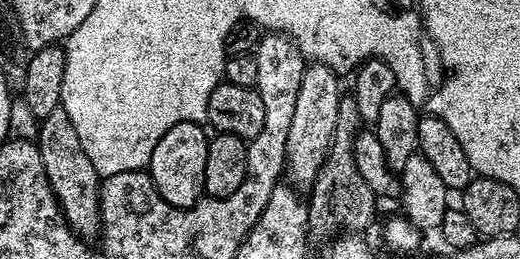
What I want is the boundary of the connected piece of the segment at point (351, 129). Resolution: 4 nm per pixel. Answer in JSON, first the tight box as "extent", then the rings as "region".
{"extent":[307,96,378,240],"region":[[[343,96],[340,109],[337,110],[336,129],[333,140],[329,145],[329,153],[321,168],[317,171],[316,181],[310,188],[307,207],[309,209],[309,236],[314,240],[331,238],[336,232],[347,231],[350,233],[365,232],[365,228],[373,221],[376,215],[376,203],[378,197],[372,193],[372,189],[365,184],[364,177],[357,172],[355,157],[352,154],[355,137],[361,130],[362,120],[359,117],[359,109],[353,96]]]}

